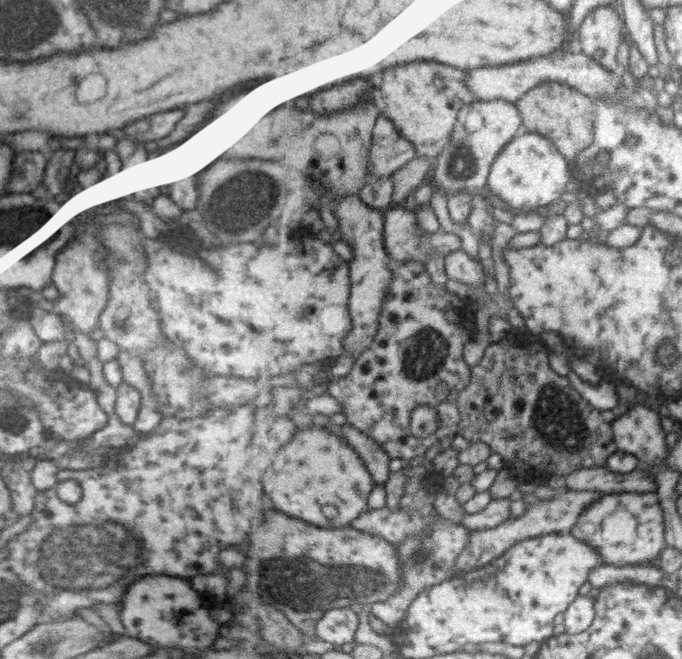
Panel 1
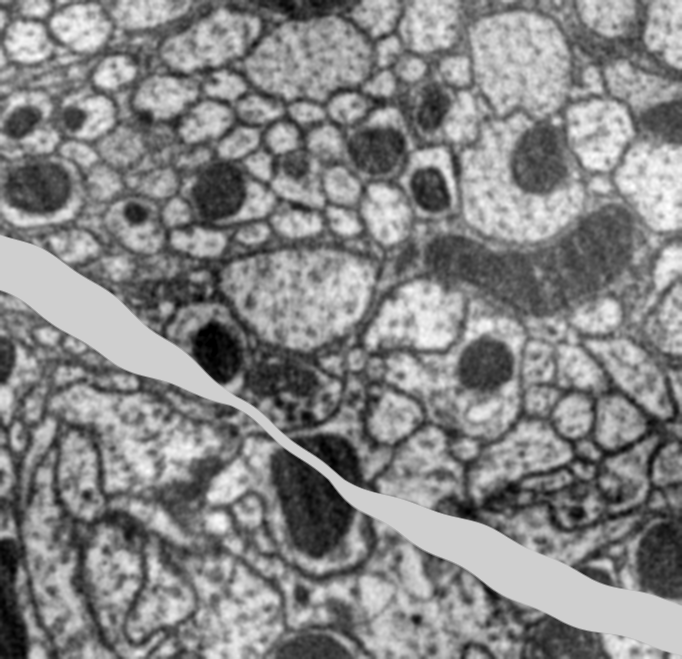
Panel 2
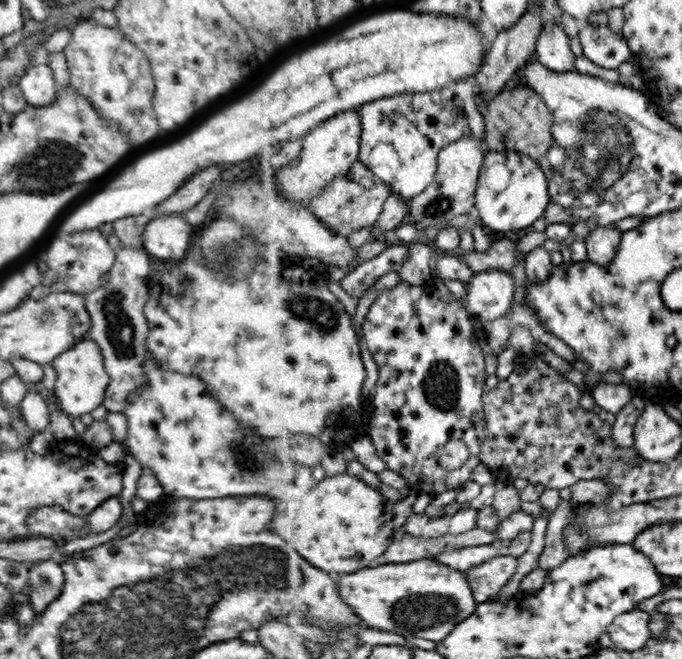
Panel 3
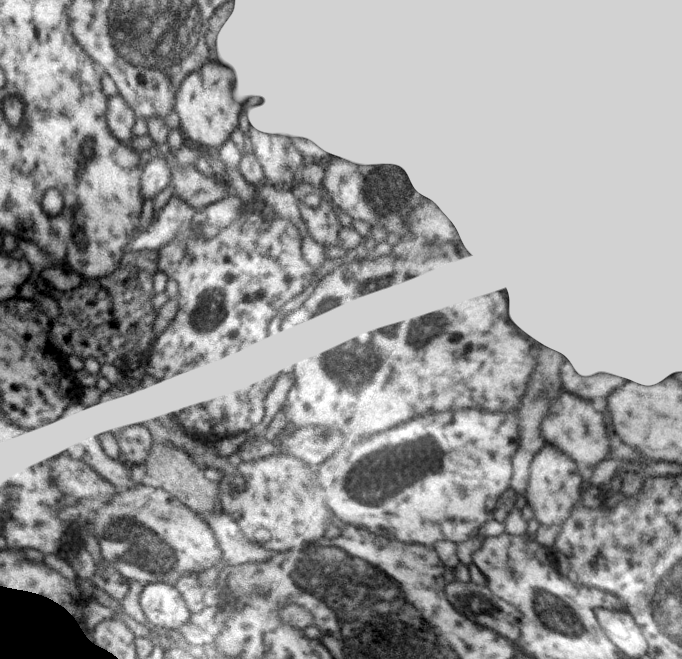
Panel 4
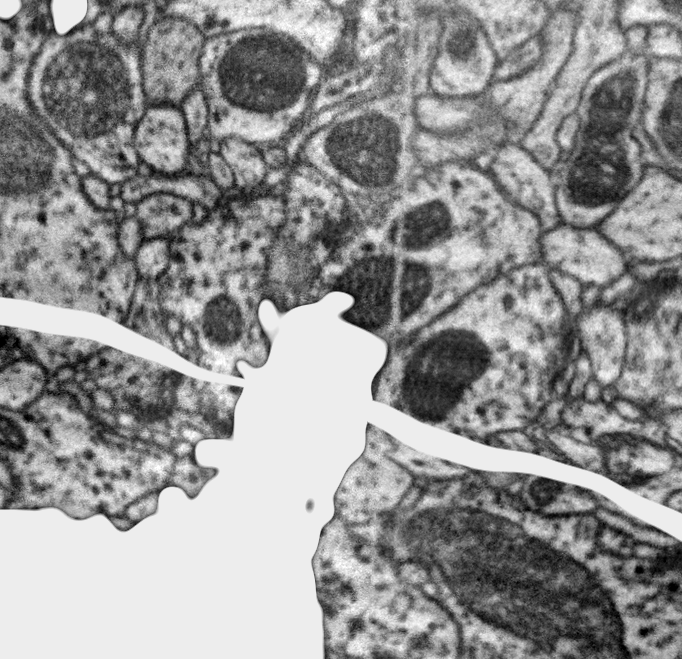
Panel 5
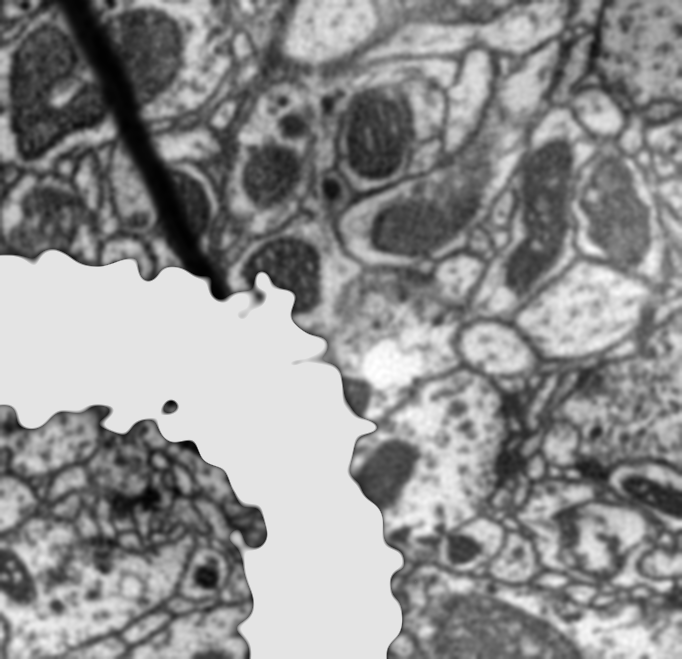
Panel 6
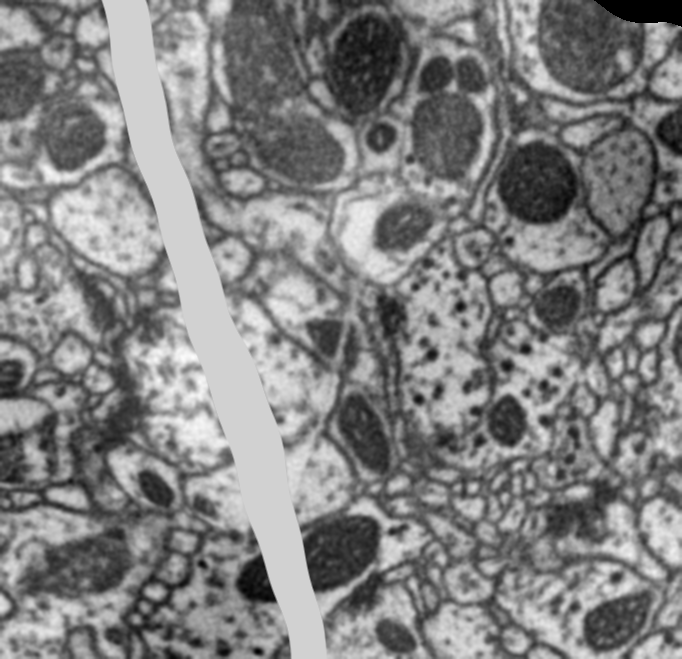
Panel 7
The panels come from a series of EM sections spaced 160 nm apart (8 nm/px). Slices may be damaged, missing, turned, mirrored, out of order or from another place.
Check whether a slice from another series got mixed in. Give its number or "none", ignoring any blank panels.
2

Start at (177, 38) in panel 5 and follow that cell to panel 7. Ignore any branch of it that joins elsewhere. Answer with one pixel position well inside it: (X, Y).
(619, 171)

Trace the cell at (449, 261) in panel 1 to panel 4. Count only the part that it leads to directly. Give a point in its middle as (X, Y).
(170, 218)

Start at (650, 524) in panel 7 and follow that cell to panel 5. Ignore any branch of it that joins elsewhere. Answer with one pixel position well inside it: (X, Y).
(20, 381)

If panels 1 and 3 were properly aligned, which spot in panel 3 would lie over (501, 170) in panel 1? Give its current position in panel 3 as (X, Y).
(483, 190)

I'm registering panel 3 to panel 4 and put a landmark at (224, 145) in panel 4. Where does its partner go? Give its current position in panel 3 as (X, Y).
(486, 229)

